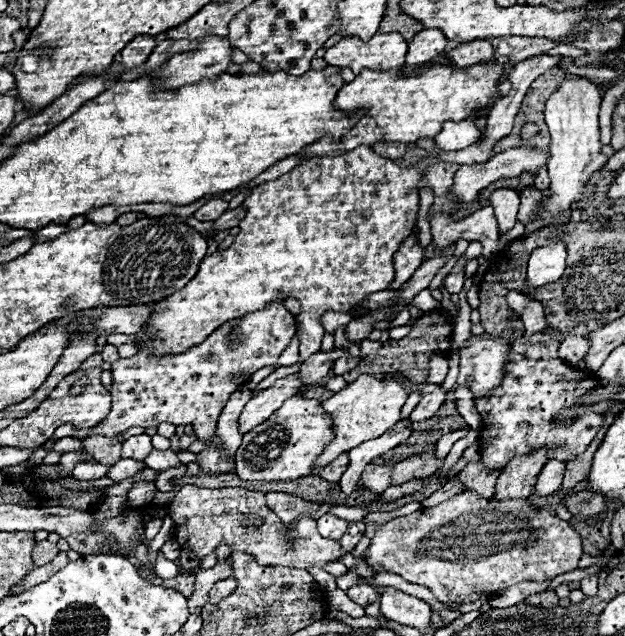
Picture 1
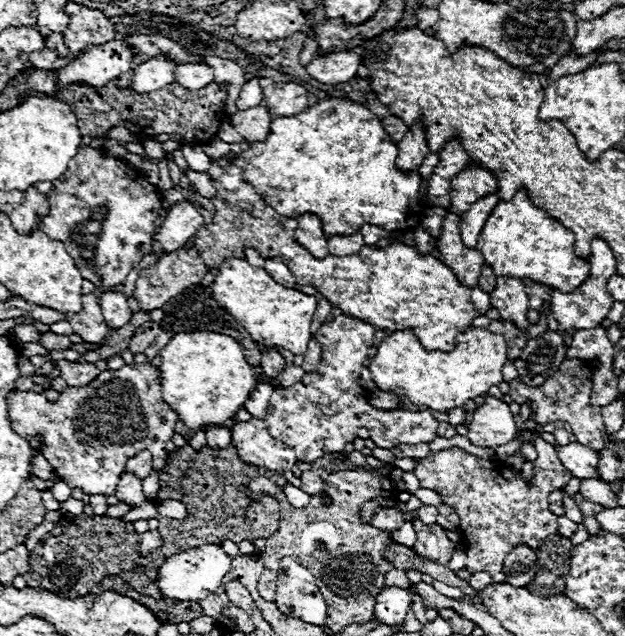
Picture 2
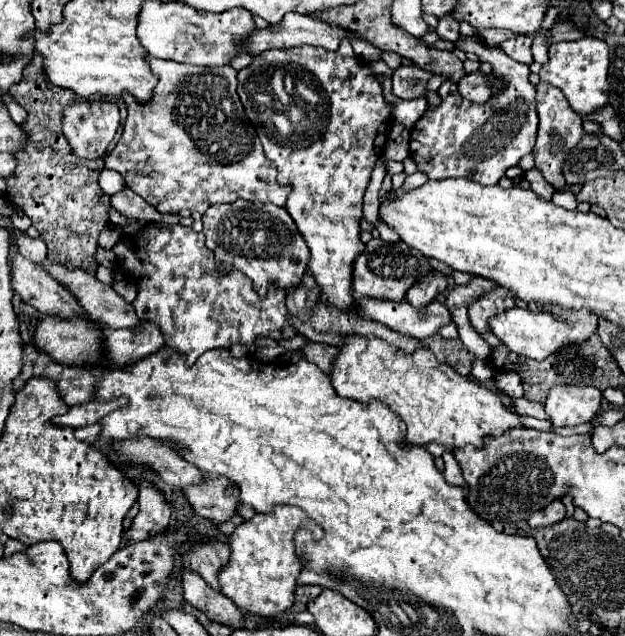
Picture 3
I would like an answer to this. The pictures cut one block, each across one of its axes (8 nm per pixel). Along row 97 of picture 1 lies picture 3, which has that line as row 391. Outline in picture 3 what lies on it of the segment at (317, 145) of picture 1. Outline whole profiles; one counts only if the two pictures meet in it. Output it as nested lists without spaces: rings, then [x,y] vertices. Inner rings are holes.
[[[352,334],[340,352],[332,370],[334,390],[342,398],[352,398],[364,406],[370,398],[384,402],[406,424],[404,448],[436,442],[454,452],[466,444],[484,446],[486,438],[522,428],[520,416],[502,404],[498,392],[488,390],[472,376],[460,376],[448,364],[438,362],[430,350],[406,354],[380,338],[360,338]]]

